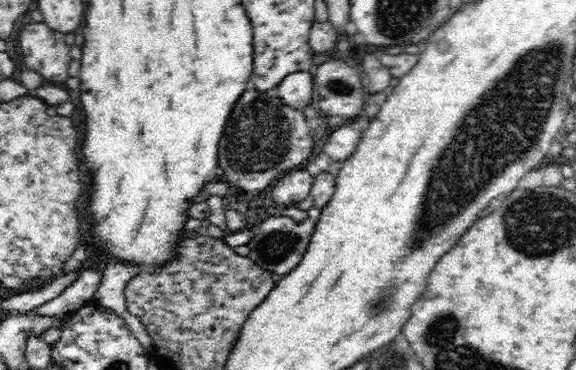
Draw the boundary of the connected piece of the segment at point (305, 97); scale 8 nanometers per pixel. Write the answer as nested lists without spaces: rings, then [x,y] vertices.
[[[308,70],[289,73],[277,83],[273,92],[285,105],[302,111],[311,105],[315,92],[314,77]]]

